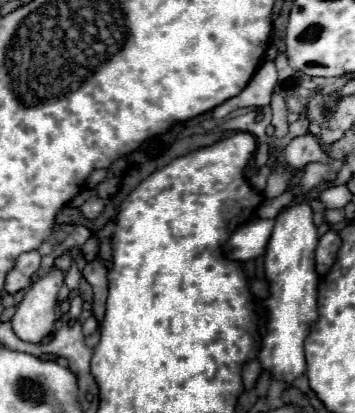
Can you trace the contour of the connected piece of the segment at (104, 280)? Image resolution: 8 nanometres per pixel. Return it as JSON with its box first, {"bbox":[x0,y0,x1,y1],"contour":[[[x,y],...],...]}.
{"bbox":[82,258,108,322],"contour":[[[102,258],[88,262],[84,266],[82,274],[94,288],[94,316],[98,318],[98,322],[102,322],[104,306],[106,306],[106,298],[108,298],[108,270],[106,270]]]}

